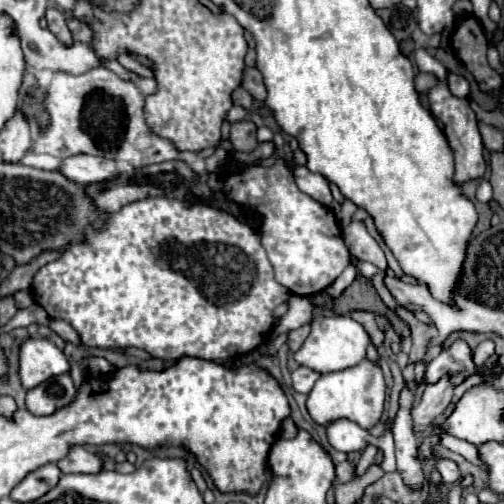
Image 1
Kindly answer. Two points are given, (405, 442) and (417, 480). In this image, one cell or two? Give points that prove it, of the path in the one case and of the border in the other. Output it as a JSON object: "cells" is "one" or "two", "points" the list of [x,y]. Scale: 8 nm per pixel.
{"cells":"one","points":[[411,478]]}

